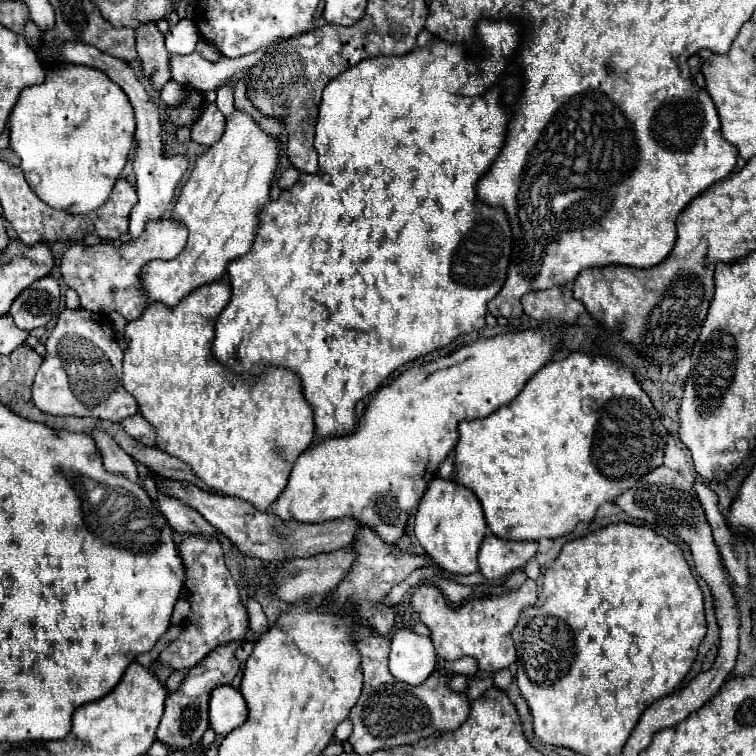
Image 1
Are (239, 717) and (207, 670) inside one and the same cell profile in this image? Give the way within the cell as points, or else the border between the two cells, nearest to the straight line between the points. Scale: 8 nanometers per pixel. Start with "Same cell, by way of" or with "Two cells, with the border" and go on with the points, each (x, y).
Two cells, with the border (209, 727), (208, 703), (210, 693), (212, 692), (212, 689), (215, 689), (220, 685), (230, 684)

